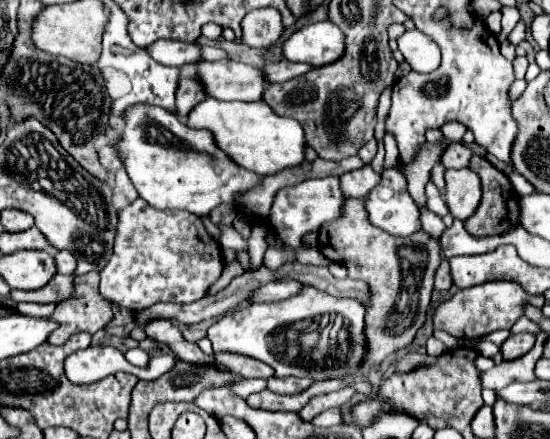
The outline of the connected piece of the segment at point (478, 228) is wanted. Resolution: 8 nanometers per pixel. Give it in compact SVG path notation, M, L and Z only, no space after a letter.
M474 156L470 162L470 168L482 180L482 202L474 212L474 216L464 222L466 230L476 238L500 236L500 234L506 234L508 230L514 230L518 226L518 194L514 192L508 176L504 172L498 172L484 156Z

